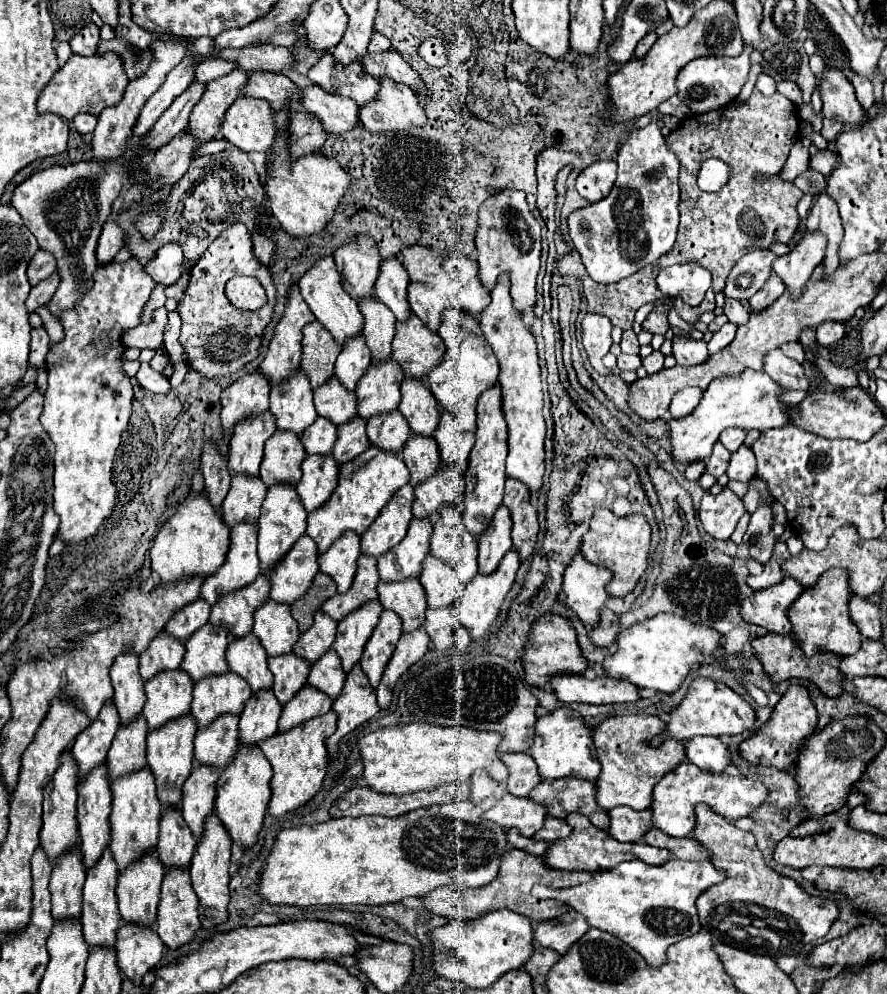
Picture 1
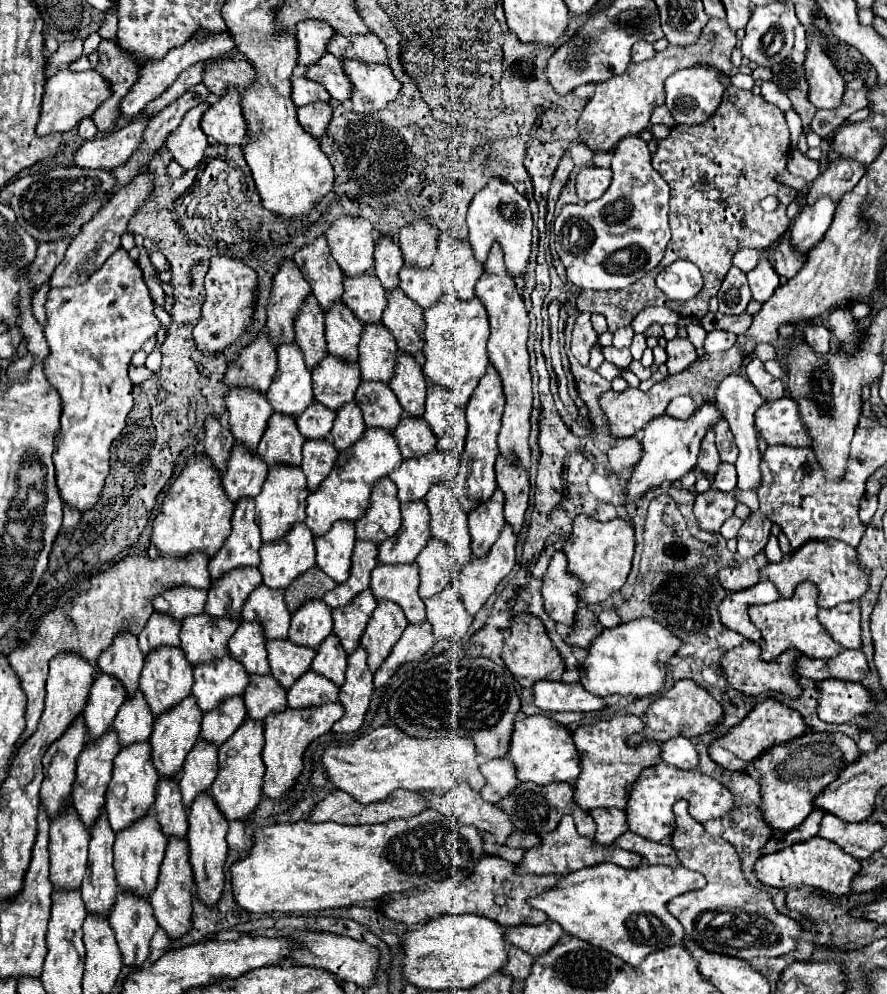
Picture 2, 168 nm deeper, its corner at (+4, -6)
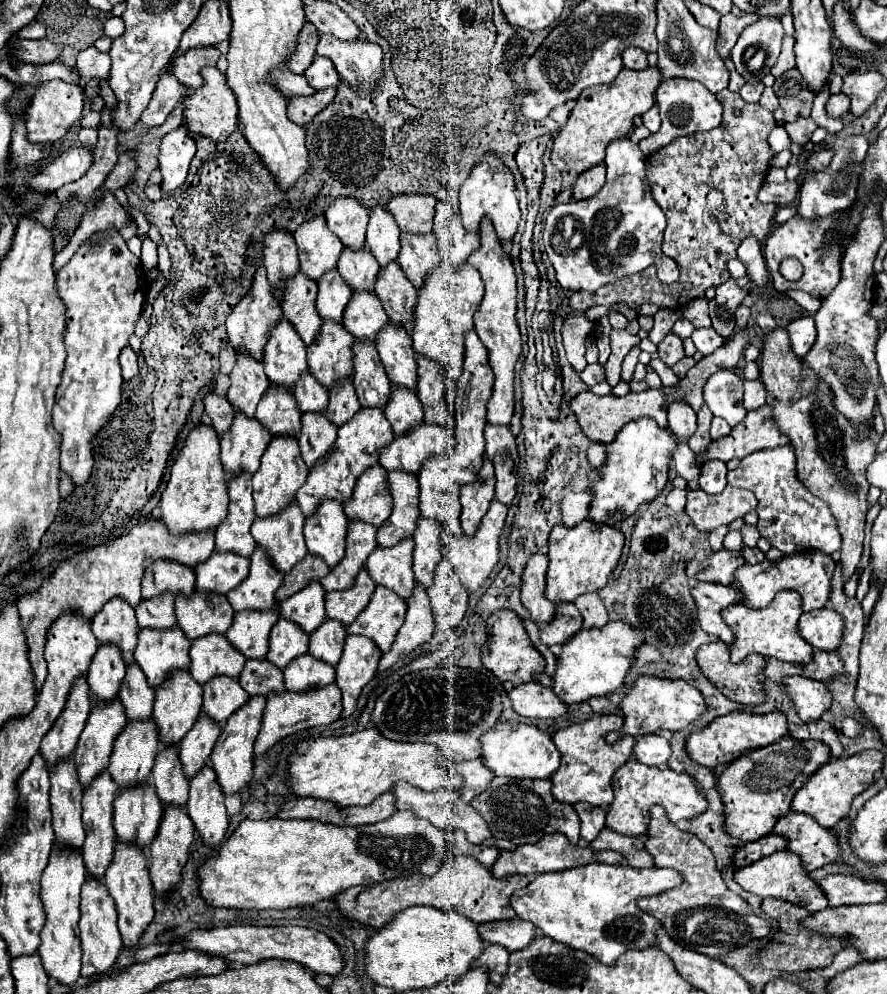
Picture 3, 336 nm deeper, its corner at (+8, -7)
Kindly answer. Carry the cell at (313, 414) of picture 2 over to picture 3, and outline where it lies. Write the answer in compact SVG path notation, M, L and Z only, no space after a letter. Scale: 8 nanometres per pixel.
M311 374L301 376L301 380L293 388L293 396L299 404L301 414L323 412L327 408L327 402L329 402L329 392Z

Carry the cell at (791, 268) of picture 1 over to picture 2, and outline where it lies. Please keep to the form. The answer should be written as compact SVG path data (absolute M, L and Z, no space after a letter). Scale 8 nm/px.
M821 195L813 205L803 205L791 227L791 241L797 249L809 251L825 231L829 229L835 213L835 201L829 195Z

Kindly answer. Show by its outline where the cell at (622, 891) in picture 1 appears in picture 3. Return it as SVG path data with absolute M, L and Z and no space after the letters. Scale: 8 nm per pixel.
M585 864L565 872L535 876L527 888L511 896L511 906L521 920L533 922L545 936L571 948L593 954L607 966L613 966L627 950L651 948L657 944L655 932L661 922L637 906L637 900L655 896L681 886L685 880L673 868L633 868L609 864Z

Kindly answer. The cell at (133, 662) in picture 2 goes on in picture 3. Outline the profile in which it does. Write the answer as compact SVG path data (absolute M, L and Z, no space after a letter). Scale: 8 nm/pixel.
M121 598L109 600L93 618L91 630L101 646L113 644L121 650L125 666L133 664L133 650L137 646L139 628L137 628L135 610L129 608L127 602L123 602Z

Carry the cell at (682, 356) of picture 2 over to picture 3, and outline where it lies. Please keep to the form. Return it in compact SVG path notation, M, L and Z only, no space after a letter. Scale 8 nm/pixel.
M669 332L665 336L665 340L657 346L659 350L659 358L667 364L667 366L675 366L681 358L685 358L685 350L683 350L683 342L681 338L677 338L673 332Z

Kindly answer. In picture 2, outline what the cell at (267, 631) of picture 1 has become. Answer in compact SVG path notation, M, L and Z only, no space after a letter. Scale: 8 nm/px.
M261 583L243 603L241 617L261 623L267 639L285 639L291 613L283 601L283 589L271 589Z

